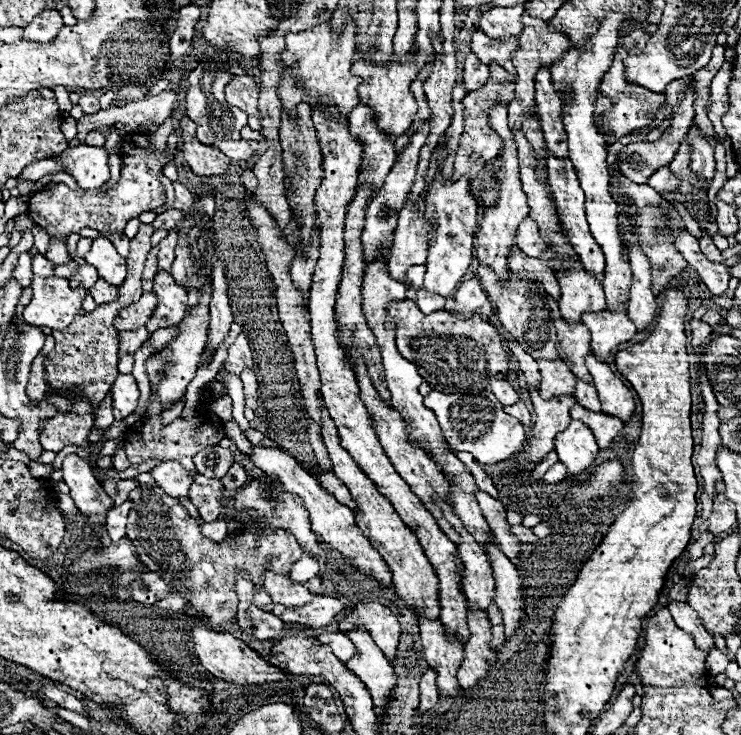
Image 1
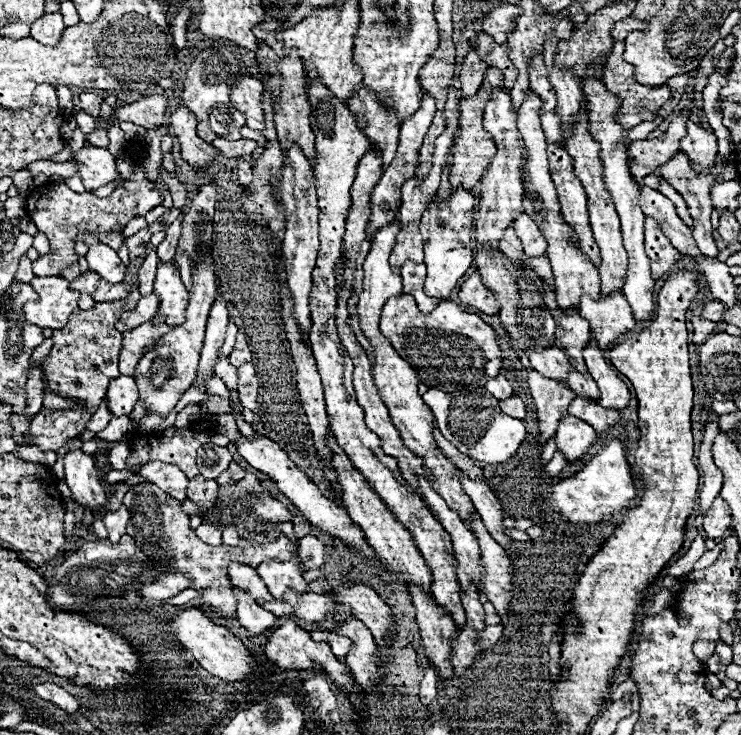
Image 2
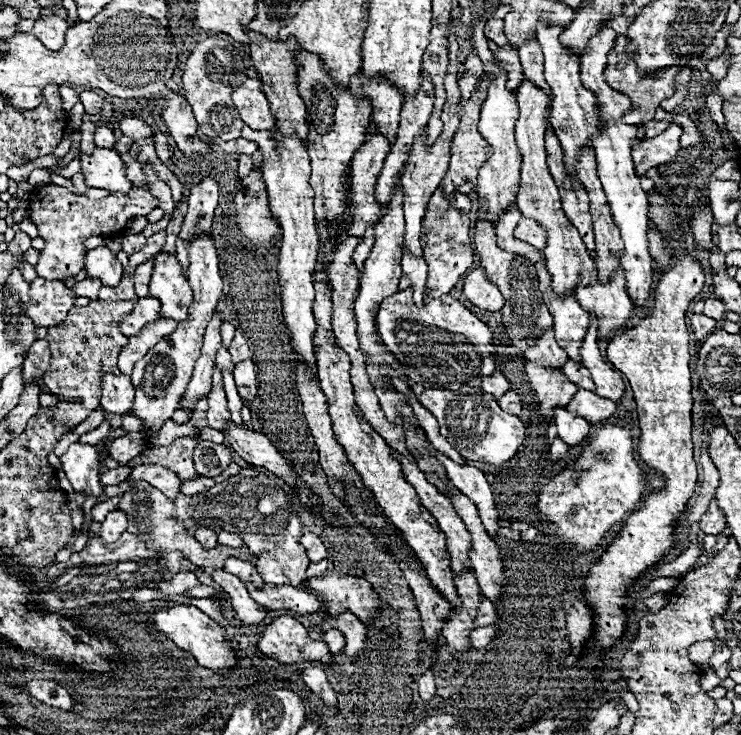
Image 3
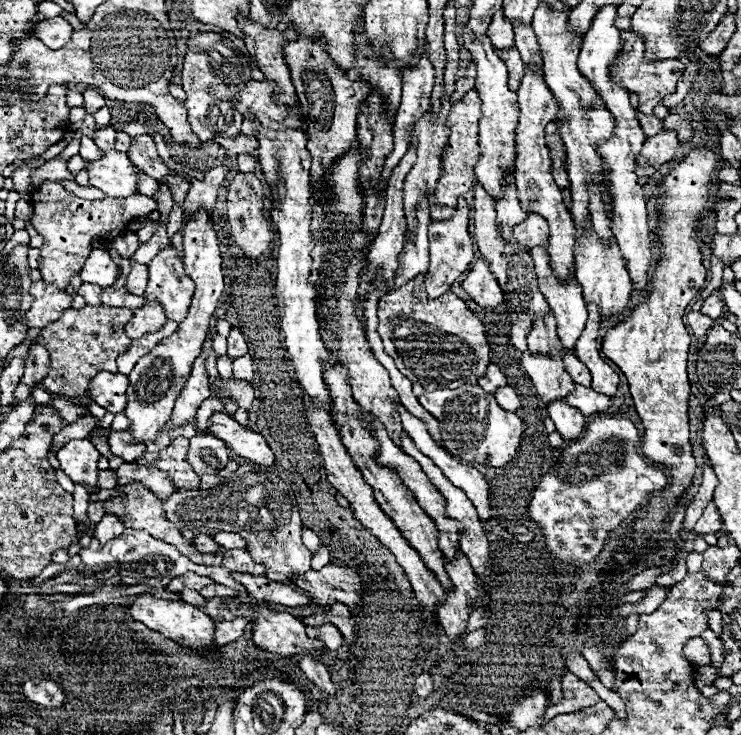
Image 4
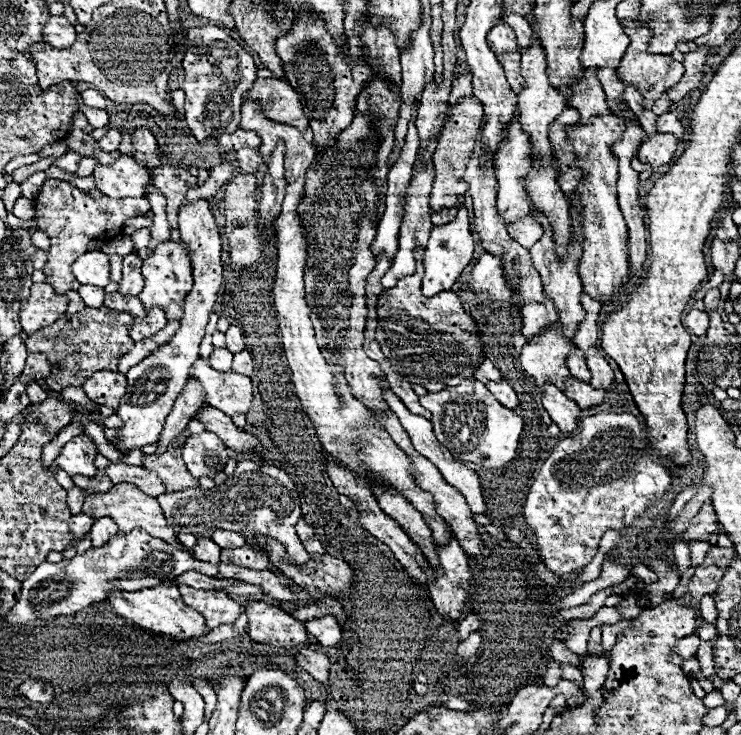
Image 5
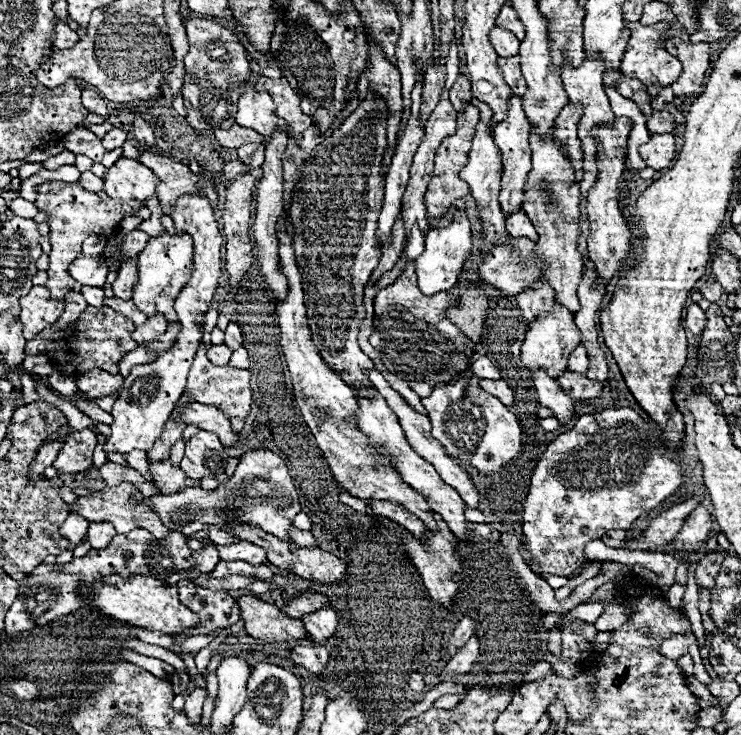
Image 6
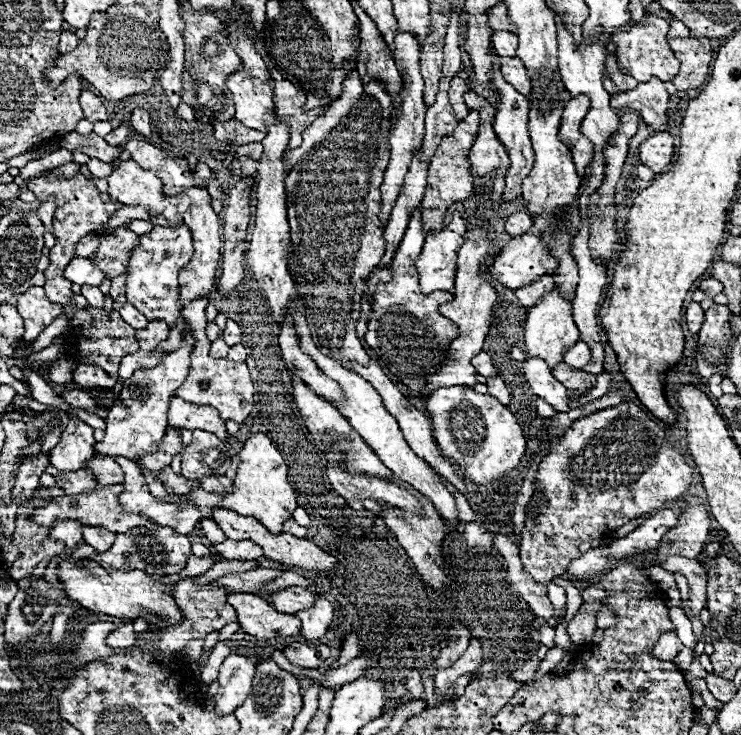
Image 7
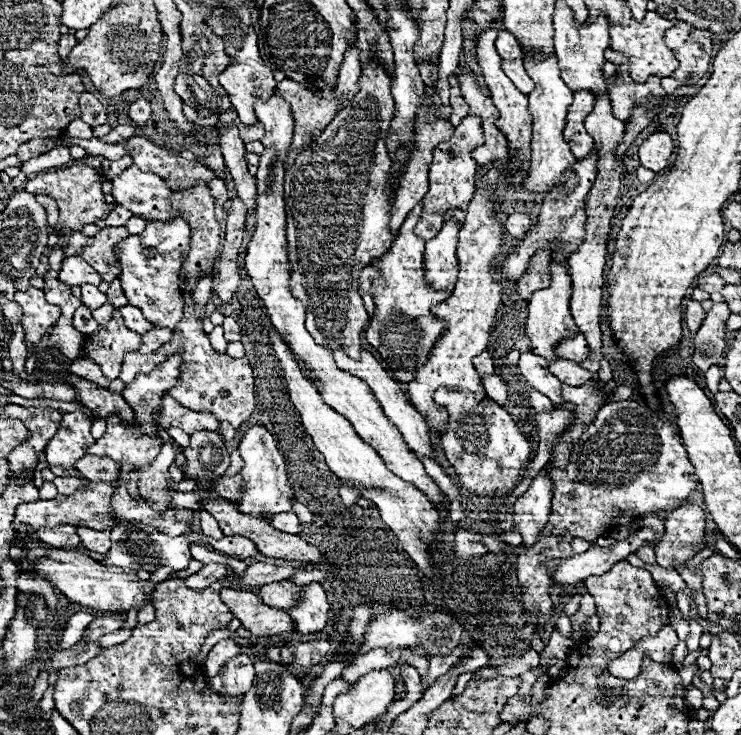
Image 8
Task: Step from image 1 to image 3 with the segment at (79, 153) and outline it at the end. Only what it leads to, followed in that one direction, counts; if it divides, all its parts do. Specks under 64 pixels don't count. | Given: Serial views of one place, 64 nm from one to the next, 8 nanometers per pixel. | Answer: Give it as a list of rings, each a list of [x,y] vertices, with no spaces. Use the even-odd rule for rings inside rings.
[[[94,148],[92,154],[80,154],[80,164],[88,188],[106,188],[110,192],[128,192],[132,188],[124,176],[124,164],[114,150]]]

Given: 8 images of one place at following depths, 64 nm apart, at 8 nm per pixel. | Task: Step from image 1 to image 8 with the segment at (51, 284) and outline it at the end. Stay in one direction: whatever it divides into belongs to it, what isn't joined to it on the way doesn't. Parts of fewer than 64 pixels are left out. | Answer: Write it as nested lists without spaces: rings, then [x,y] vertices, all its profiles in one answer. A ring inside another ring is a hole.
[[[28,288],[26,292],[16,292],[14,298],[22,306],[22,326],[24,326],[24,340],[26,344],[36,344],[50,326],[60,318],[60,308],[48,304],[44,292],[38,288]]]

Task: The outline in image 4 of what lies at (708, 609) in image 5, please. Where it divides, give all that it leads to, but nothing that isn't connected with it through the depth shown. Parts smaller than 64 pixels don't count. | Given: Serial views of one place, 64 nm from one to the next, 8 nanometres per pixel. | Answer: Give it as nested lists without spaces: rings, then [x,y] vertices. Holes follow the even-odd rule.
[[[710,609],[707,612],[709,628],[714,631],[719,637],[722,631],[722,615],[719,610]]]

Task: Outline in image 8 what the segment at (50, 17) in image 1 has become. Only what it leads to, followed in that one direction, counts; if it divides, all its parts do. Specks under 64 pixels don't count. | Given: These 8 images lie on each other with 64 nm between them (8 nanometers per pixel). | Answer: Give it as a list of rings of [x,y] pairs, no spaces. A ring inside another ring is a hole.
[[[62,34],[62,38],[60,38],[60,56],[66,58],[76,44],[78,44],[78,40],[76,40],[74,34]]]

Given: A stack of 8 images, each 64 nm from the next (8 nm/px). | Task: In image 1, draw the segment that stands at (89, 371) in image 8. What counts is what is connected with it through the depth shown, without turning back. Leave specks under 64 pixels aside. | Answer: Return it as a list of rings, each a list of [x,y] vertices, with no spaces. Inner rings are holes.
[[[120,374],[112,384],[112,398],[114,398],[114,416],[116,420],[128,418],[140,400],[140,390],[132,374]]]

